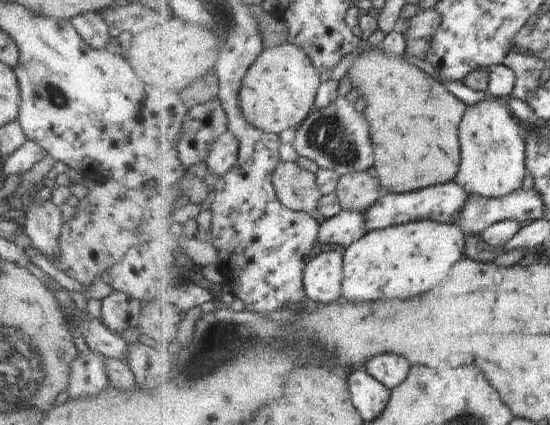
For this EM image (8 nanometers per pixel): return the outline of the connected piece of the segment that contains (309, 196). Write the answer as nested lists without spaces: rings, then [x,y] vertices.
[[[281,161],[274,177],[279,199],[296,213],[314,213],[320,211],[322,191],[318,185],[317,173],[312,173],[298,163]]]

